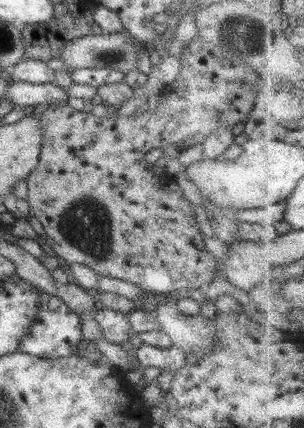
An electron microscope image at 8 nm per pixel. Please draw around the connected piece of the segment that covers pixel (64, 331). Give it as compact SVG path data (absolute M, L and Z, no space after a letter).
M40 291L36 318L31 323L29 331L22 337L17 351L34 357L55 359L77 354L77 346L83 340L81 336L81 320L58 297Z

